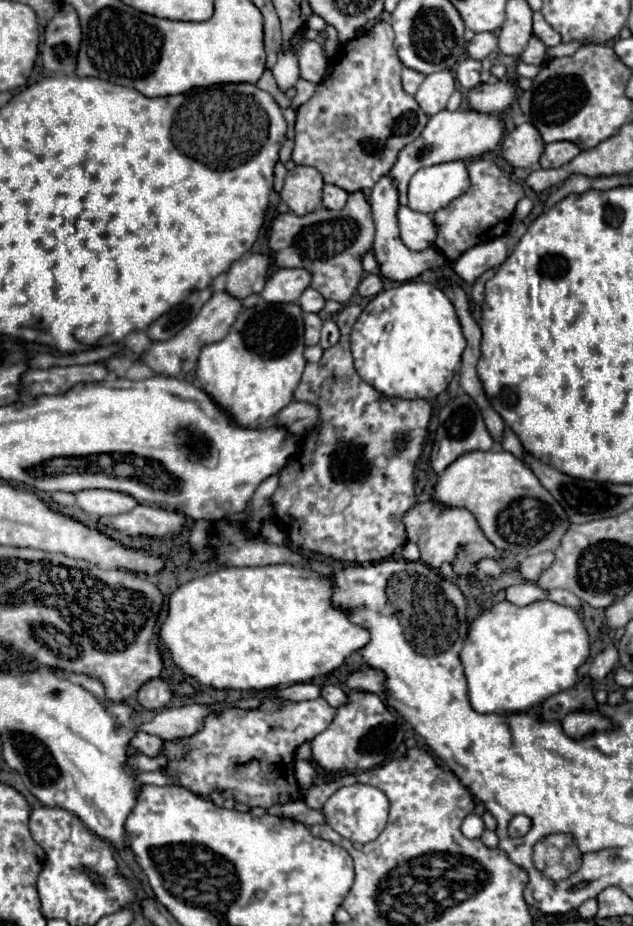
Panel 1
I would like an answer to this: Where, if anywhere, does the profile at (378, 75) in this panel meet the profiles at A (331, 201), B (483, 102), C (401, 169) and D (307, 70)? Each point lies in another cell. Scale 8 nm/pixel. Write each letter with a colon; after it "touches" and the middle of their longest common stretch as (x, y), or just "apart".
A: touches (338, 186)
B: apart
C: touches (408, 144)
D: touches (325, 72)

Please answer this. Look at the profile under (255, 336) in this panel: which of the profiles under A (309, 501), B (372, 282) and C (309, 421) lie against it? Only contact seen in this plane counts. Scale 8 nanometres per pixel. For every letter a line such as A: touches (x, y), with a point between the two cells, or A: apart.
A: touches (300, 380)
B: apart
C: touches (281, 410)

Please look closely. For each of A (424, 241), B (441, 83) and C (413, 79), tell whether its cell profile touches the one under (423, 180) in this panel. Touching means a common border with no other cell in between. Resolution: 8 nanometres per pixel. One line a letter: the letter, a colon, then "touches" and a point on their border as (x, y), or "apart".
A: touches (419, 211)
B: apart
C: apart

